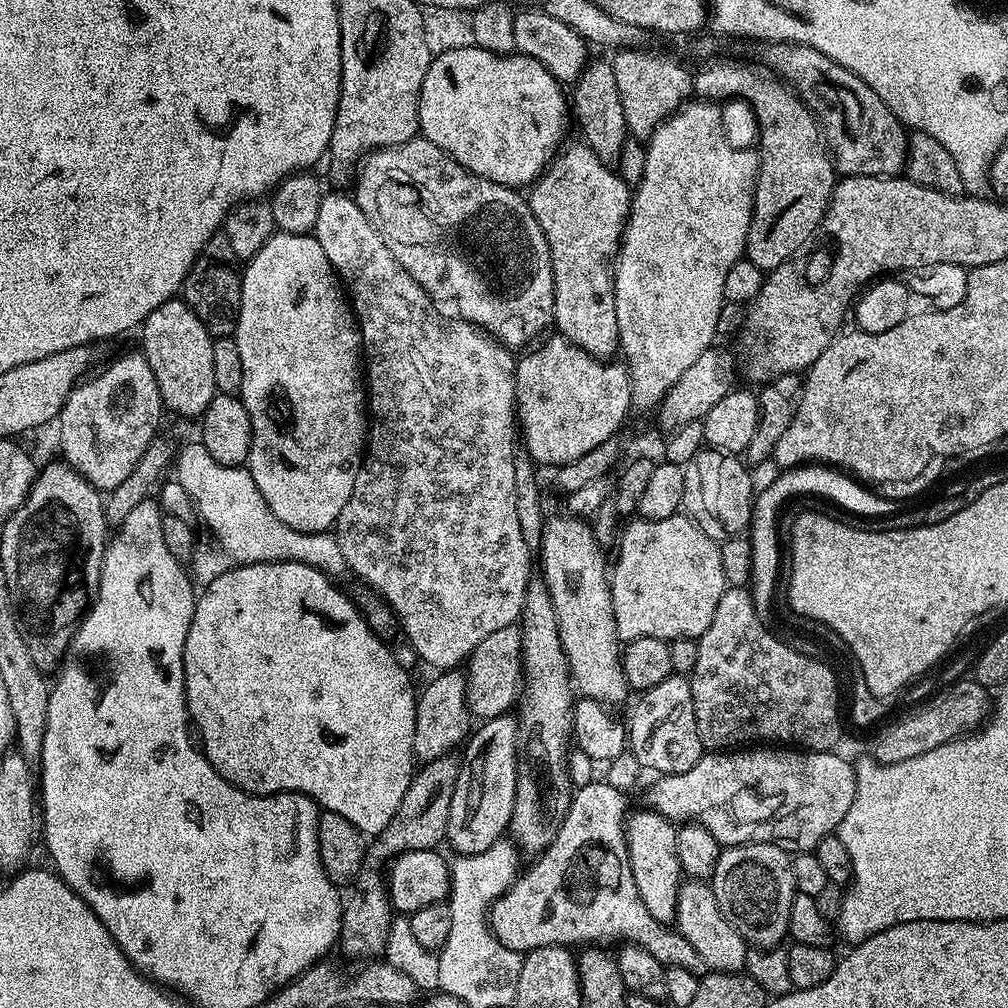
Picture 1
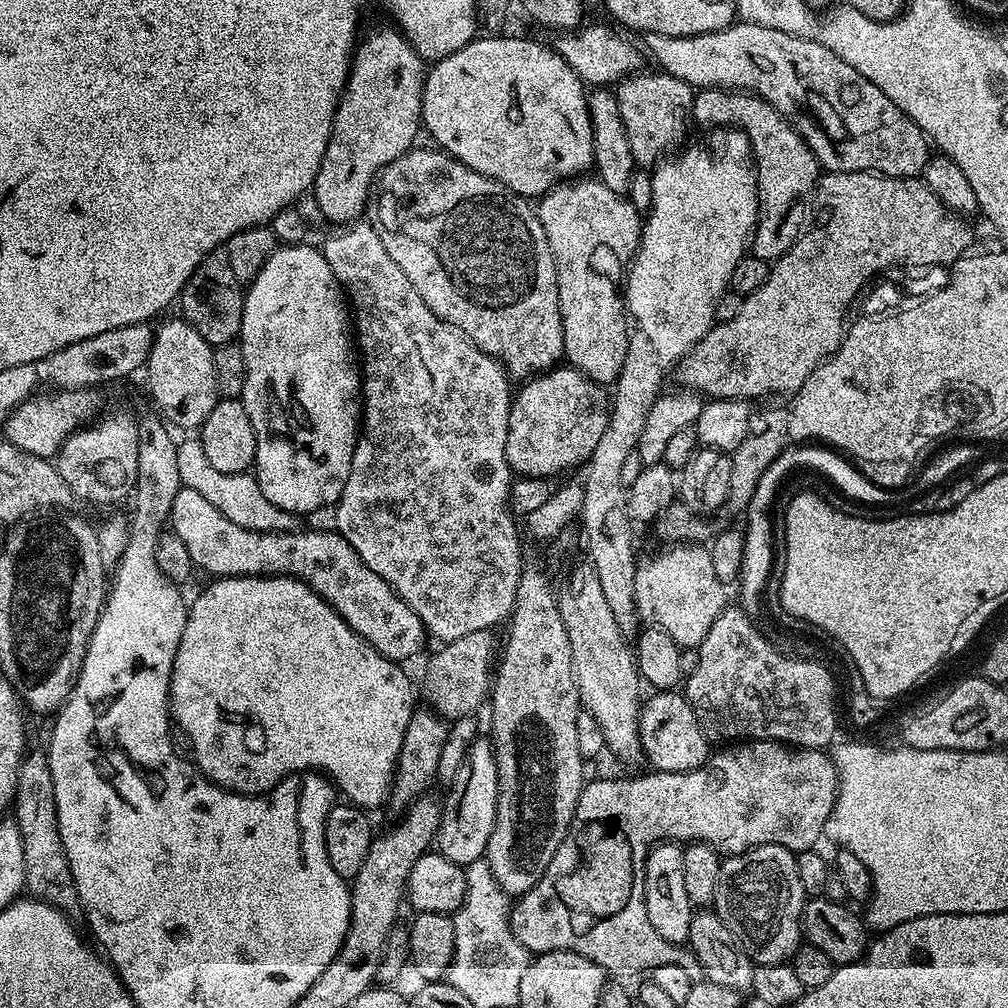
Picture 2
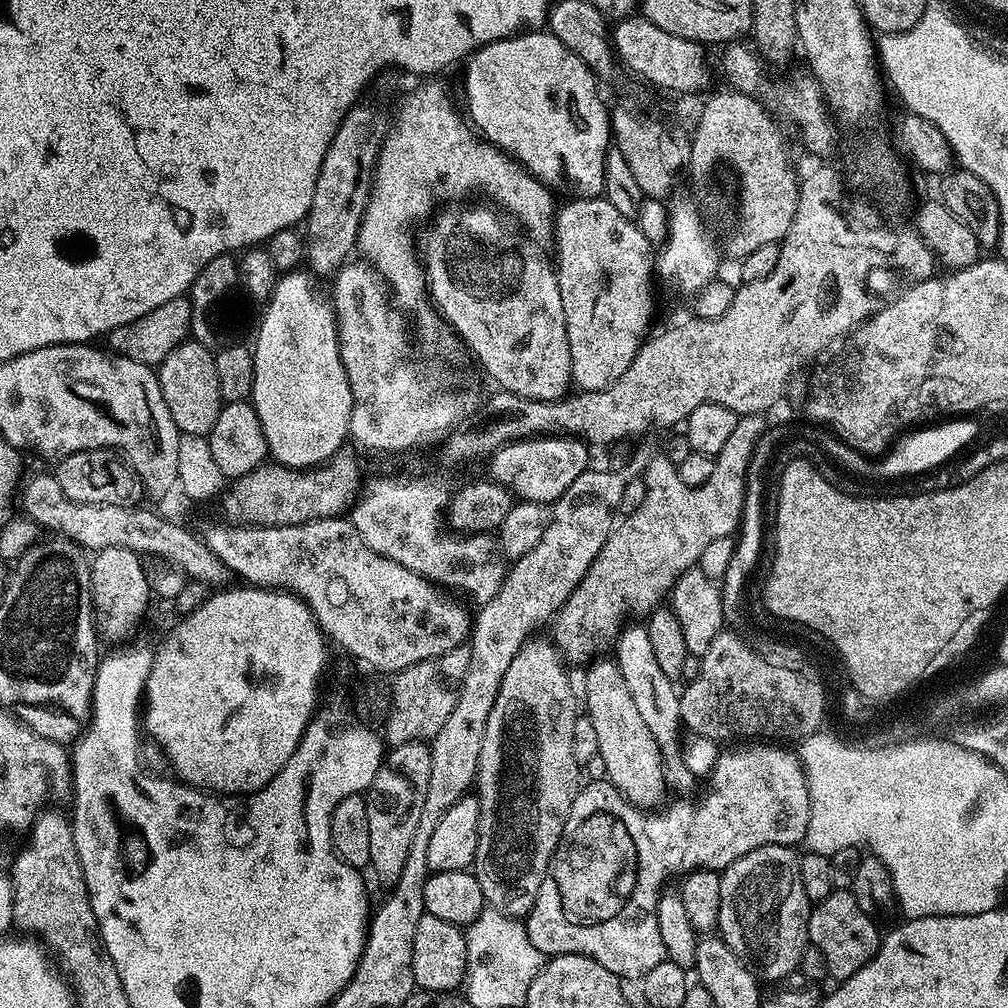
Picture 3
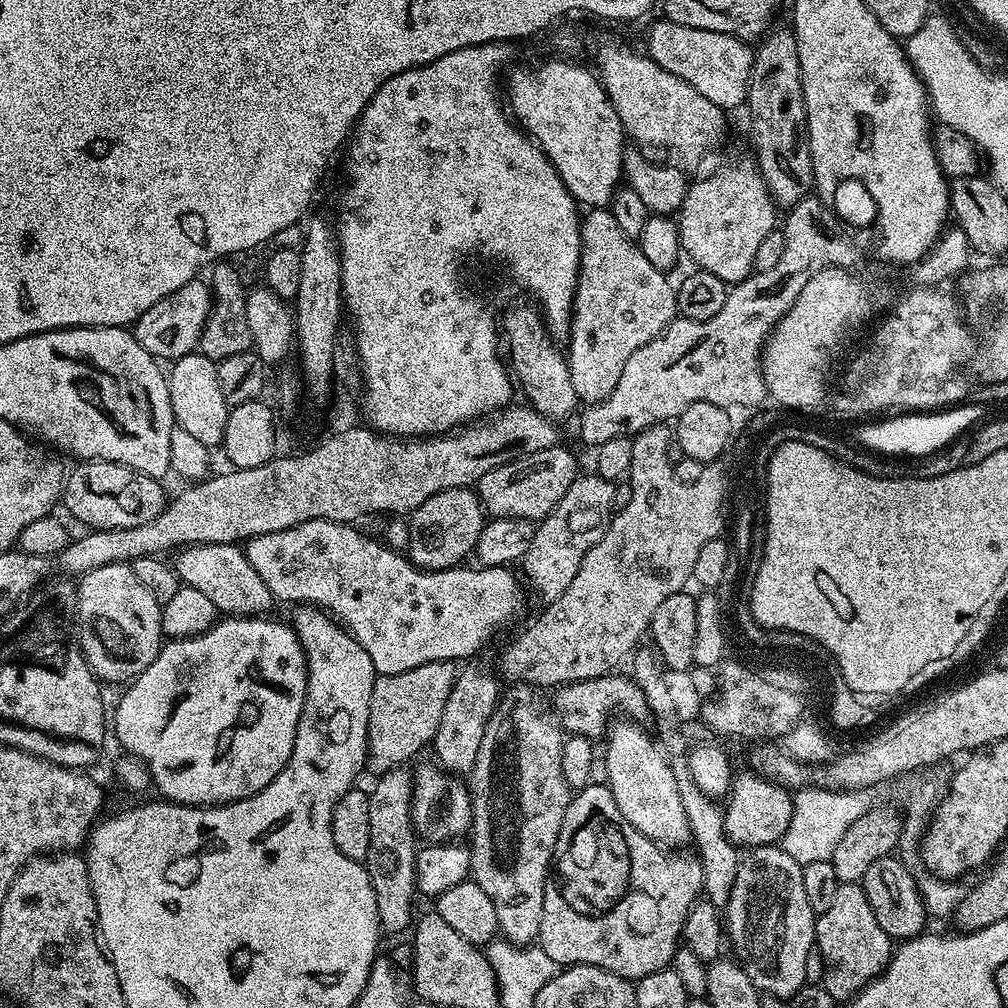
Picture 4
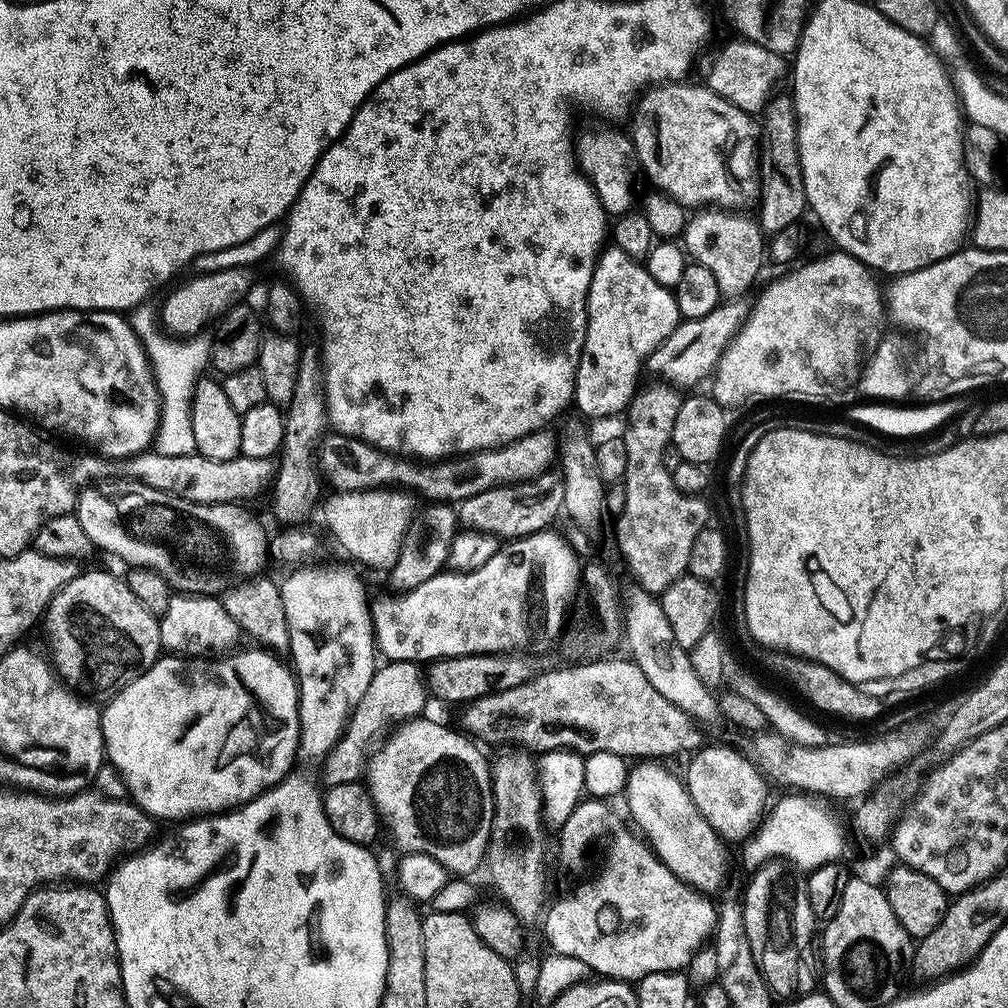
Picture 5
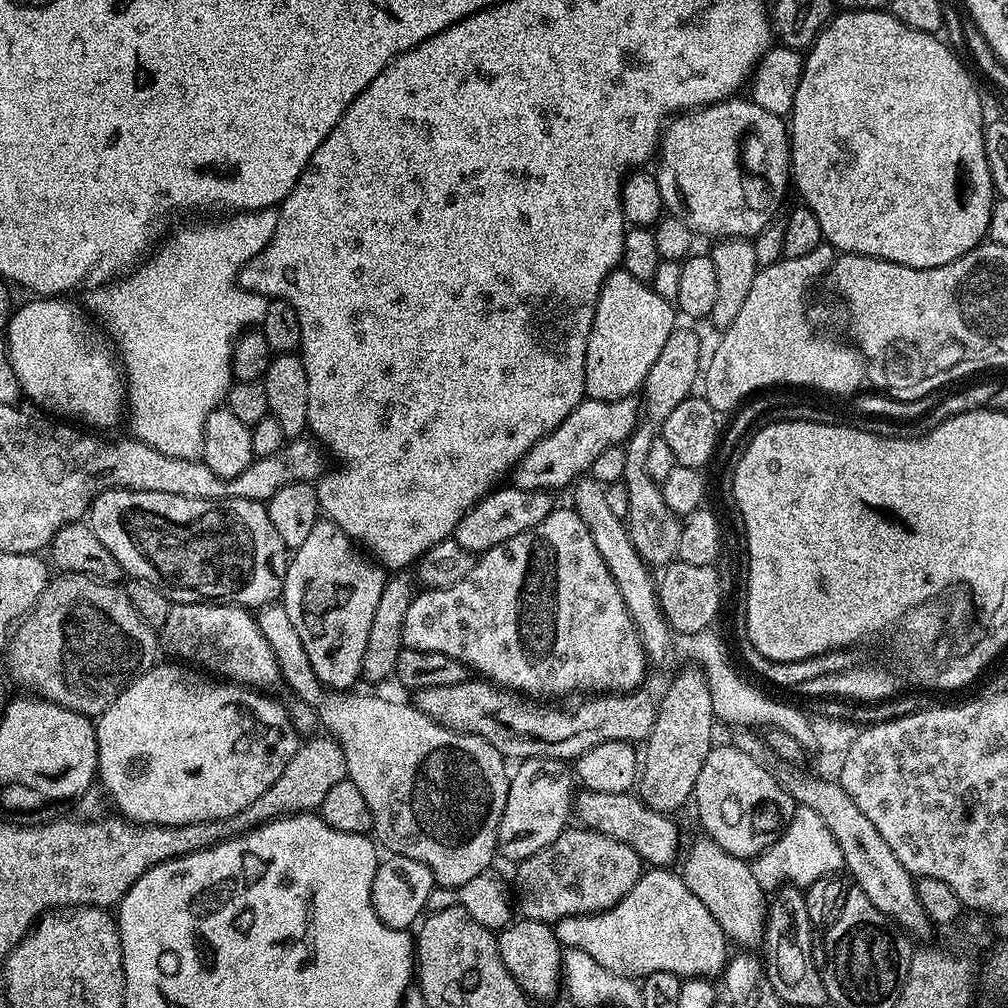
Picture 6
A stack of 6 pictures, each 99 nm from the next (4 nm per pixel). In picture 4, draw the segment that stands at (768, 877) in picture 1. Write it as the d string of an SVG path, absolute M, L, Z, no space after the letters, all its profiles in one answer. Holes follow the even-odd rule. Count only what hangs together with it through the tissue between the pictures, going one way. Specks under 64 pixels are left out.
M761 846L753 848L747 853L746 858L741 859L740 869L736 875L736 881L732 887L732 899L728 902L726 909L726 936L730 941L730 948L734 953L735 959L739 961L743 967L748 969L748 976L754 982L754 986L759 988L761 993L769 996L793 996L799 988L805 987L806 984L806 958L814 951L816 942L816 917L817 913L812 911L810 902L806 902L806 889L802 887L802 865L794 862L794 858L790 858L790 854L784 852L780 846Z

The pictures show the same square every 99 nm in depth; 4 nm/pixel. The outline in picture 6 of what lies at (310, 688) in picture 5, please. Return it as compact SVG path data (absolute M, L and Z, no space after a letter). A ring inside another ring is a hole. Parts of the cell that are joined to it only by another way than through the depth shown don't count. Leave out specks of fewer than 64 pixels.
M327 518L317 520L314 530L310 530L310 538L306 538L306 542L291 553L282 603L286 614L290 614L290 622L294 622L294 630L298 630L298 638L302 638L302 646L306 646L306 658L310 658L310 666L314 666L314 674L324 683L324 687L348 690L355 680L361 679L370 624L385 581L385 569L369 559L333 520Z

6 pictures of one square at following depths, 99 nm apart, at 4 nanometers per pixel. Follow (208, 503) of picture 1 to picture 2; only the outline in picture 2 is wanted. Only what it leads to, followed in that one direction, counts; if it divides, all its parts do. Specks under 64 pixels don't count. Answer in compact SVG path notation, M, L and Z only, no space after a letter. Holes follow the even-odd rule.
M199 439L180 440L176 446L178 454L178 474L180 483L183 487L198 490L213 504L222 510L230 522L234 522L243 528L249 528L255 532L290 532L297 527L297 517L291 512L283 512L258 486L255 475L248 472L239 472L238 474L222 474L222 470L214 470L202 450Z

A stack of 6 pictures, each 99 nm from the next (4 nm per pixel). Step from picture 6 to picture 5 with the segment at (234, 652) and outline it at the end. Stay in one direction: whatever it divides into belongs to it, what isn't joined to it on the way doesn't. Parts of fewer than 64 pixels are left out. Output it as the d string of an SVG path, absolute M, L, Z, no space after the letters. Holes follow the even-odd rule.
M174 594L170 598L170 606L166 606L166 614L162 614L158 619L161 649L173 656L200 658L205 654L212 654L208 652L228 654L241 643L239 640L242 640L238 622L234 622L234 618L226 614L223 603L216 596Z

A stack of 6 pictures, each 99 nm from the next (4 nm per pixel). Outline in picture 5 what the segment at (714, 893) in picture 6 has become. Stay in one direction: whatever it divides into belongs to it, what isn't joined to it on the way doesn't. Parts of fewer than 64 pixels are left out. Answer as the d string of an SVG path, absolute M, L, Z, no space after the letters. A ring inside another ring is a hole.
M640 762L628 774L623 795L628 796L631 823L642 833L656 857L682 882L705 894L713 894L724 884L728 872L728 856L724 853L725 841L702 818L698 806L688 793L687 783L680 780L660 762Z

